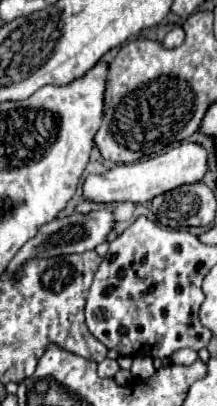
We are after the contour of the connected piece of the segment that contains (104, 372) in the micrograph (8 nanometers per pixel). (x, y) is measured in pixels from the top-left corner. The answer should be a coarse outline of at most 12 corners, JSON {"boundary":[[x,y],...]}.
{"boundary":[[110,358],[98,364],[100,378],[114,378],[118,362]]}

